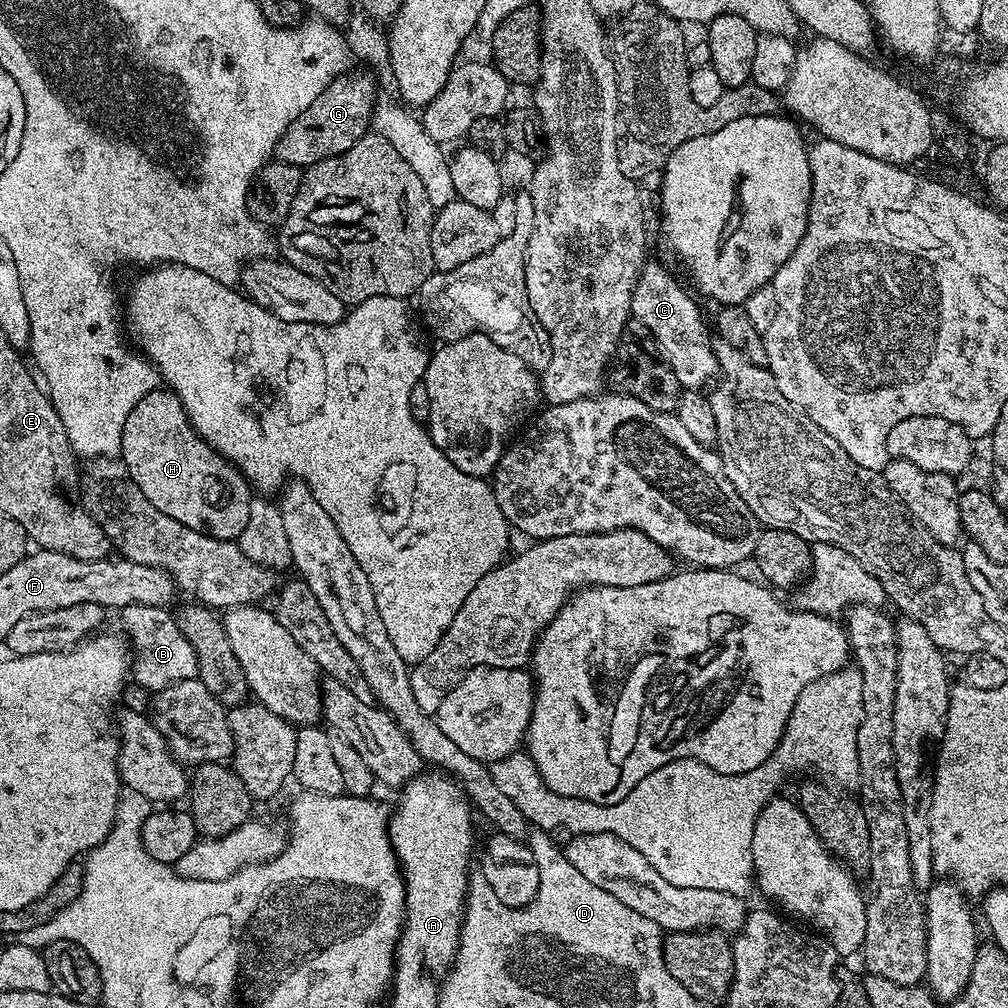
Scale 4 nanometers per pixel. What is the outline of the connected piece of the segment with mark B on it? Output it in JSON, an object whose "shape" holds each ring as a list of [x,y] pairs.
{"shape":[[[131,604],[119,609],[118,616],[124,623],[122,629],[130,645],[130,676],[135,683],[155,694],[183,680],[199,677],[200,667],[194,646],[182,634],[175,615],[168,608]]]}

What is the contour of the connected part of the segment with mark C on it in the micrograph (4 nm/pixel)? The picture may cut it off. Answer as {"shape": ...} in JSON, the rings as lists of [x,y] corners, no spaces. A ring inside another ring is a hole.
{"shape":[[[645,263],[640,275],[636,277],[632,286],[631,319],[637,320],[652,335],[653,342],[664,355],[663,363],[674,374],[674,378],[678,378],[681,389],[703,389],[703,384],[707,385],[717,375],[718,365],[709,325],[708,328],[704,325],[695,302],[662,265]]]}

